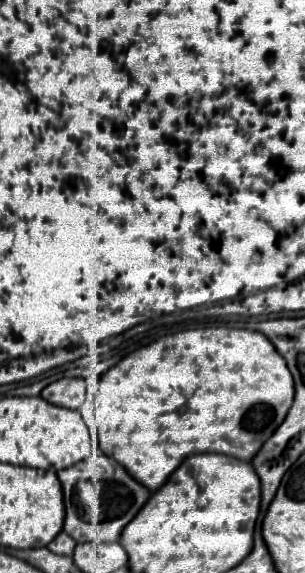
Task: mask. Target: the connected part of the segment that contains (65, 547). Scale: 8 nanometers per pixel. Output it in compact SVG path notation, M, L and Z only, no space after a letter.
M60 532L50 544L48 544L48 550L50 552L54 552L54 554L62 554L62 556L72 556L72 550L74 550L74 546L76 546L76 542L68 536L68 534L64 534L64 532Z

